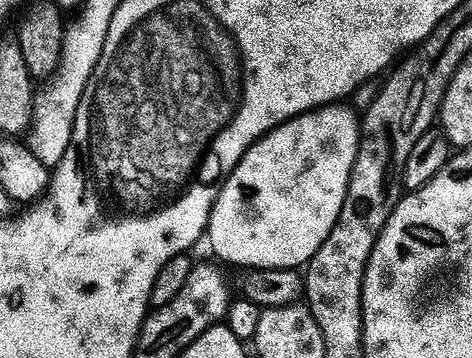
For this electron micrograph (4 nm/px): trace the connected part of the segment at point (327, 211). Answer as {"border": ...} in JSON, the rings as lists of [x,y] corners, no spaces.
{"border":[[[324,106],[307,112],[275,128],[263,139],[254,141],[251,147],[244,151],[241,162],[235,166],[231,176],[223,183],[217,202],[211,206],[211,222],[205,229],[206,235],[210,237],[214,232],[331,232],[341,214],[341,206],[345,206],[347,187],[351,181],[355,159],[359,153],[361,135],[360,117],[358,115],[355,117],[356,113],[350,107],[348,107],[349,109],[343,107],[347,106]]]}

